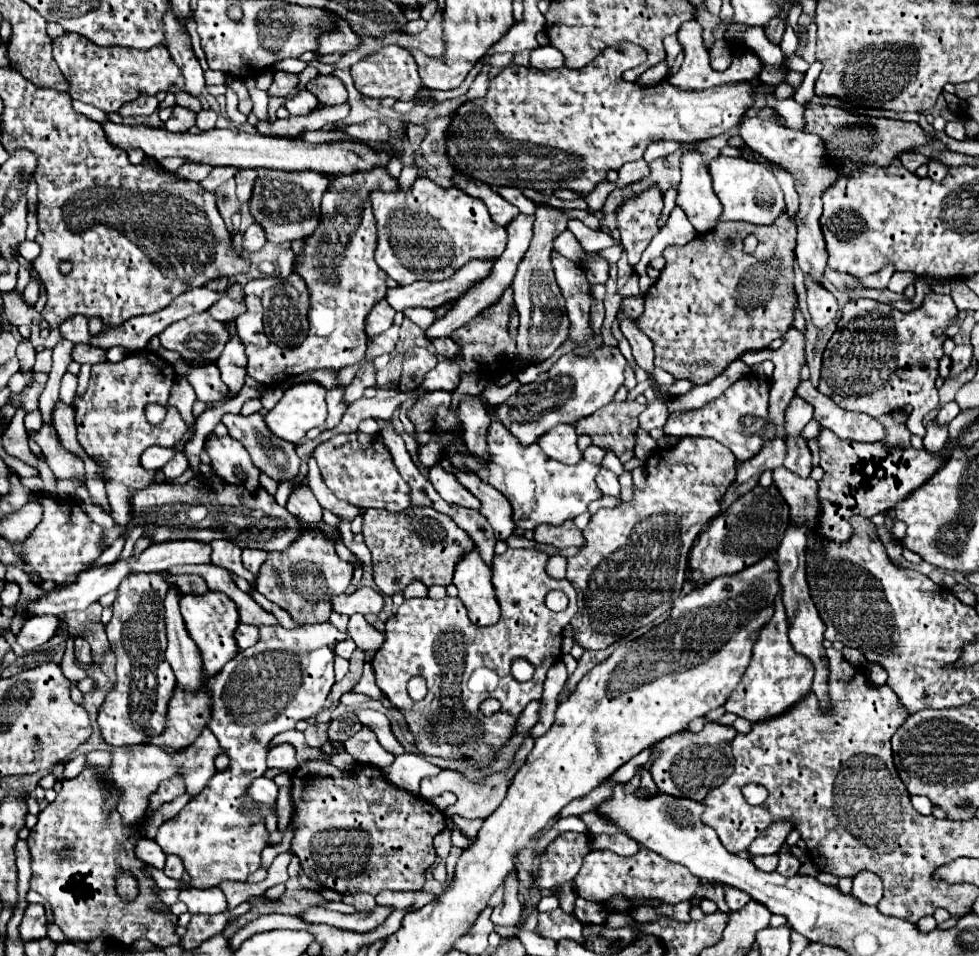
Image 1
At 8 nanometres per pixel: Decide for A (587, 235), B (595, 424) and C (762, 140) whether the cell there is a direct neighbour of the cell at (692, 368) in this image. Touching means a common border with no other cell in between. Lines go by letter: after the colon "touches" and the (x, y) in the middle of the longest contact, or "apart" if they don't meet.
A: apart
B: apart
C: touches (795, 238)

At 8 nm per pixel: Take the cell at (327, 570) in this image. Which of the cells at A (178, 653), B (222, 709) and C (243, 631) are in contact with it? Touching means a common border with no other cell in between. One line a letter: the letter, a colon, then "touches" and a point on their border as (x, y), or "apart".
A: apart
B: touches (314, 623)
C: apart

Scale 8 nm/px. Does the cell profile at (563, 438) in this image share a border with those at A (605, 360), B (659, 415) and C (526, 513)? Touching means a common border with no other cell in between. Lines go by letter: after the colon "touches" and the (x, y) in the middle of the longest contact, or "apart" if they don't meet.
A: touches (552, 428)
B: apart
C: touches (555, 458)

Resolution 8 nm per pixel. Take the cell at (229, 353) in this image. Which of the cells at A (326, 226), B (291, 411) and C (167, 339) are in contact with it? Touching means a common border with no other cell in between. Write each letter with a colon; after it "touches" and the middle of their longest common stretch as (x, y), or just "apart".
A: touches (244, 345)
B: apart
C: touches (225, 340)

